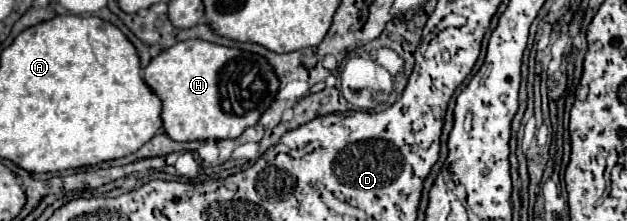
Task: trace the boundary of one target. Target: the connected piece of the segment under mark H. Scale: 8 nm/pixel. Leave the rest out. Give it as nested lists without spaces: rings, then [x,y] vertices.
[[[201,39],[181,41],[169,49],[163,49],[143,69],[143,81],[161,99],[163,131],[173,141],[235,139],[245,131],[245,127],[251,127],[259,121],[259,117],[273,103],[279,91],[279,81],[271,65],[263,57],[247,53],[247,51],[239,51],[233,47],[201,41]]]

